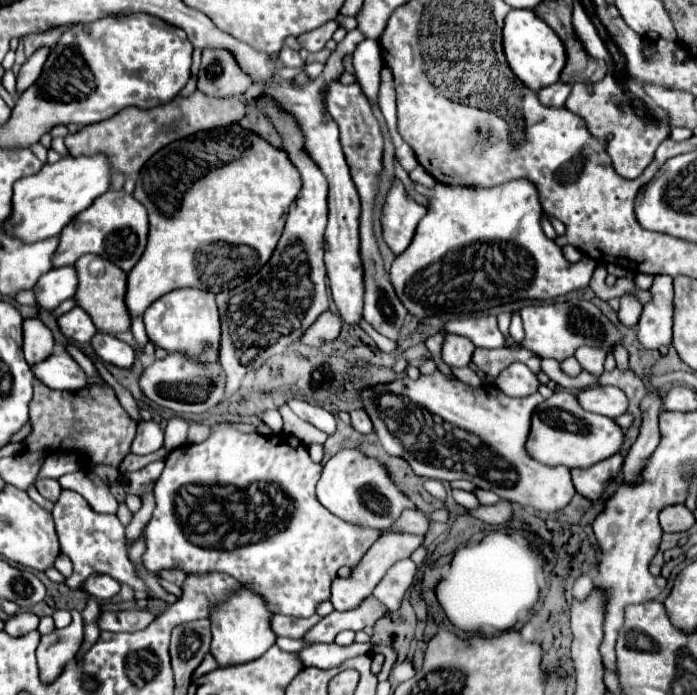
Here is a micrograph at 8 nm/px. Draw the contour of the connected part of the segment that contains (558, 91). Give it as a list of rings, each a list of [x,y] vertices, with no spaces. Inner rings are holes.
[[[558,81],[558,83],[554,83],[554,85],[548,85],[548,87],[540,89],[538,95],[540,95],[540,101],[542,101],[544,105],[564,107],[564,101],[566,101],[566,97],[570,95],[570,91],[572,91],[572,85],[570,85],[570,83]]]

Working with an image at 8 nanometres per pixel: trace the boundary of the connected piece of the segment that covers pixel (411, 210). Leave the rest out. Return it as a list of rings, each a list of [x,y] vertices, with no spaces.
[[[396,179],[394,187],[390,189],[384,205],[382,215],[382,229],[384,229],[384,241],[388,247],[400,255],[404,249],[408,249],[418,221],[426,215],[426,207],[410,199],[402,187],[402,183]]]

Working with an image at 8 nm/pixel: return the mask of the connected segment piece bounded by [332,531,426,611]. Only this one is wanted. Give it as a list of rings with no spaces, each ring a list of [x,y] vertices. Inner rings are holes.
[[[388,531],[384,533],[370,549],[368,553],[362,557],[360,565],[352,571],[352,577],[348,579],[336,579],[332,583],[332,605],[336,611],[348,611],[348,609],[356,609],[368,595],[372,595],[374,587],[382,581],[382,577],[386,575],[386,571],[402,561],[402,559],[408,559],[422,543],[424,543],[426,535],[414,535],[414,533],[406,533],[406,531]]]

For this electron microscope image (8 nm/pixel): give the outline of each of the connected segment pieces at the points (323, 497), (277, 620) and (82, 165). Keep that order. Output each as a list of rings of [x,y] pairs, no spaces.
[[[340,449],[330,457],[316,485],[316,495],[318,501],[334,515],[374,529],[388,529],[404,509],[414,509],[412,499],[392,481],[384,463],[374,457],[366,457],[358,449]]]
[[[274,615],[272,619],[272,629],[276,631],[278,637],[292,637],[292,639],[302,639],[316,623],[320,621],[320,615],[312,615],[310,619],[300,619],[300,617],[286,617],[286,615]]]
[[[106,155],[96,157],[62,157],[58,163],[46,163],[38,173],[16,181],[12,197],[12,217],[8,219],[8,233],[22,241],[40,241],[44,237],[60,235],[60,231],[96,197],[110,189],[112,165]]]

